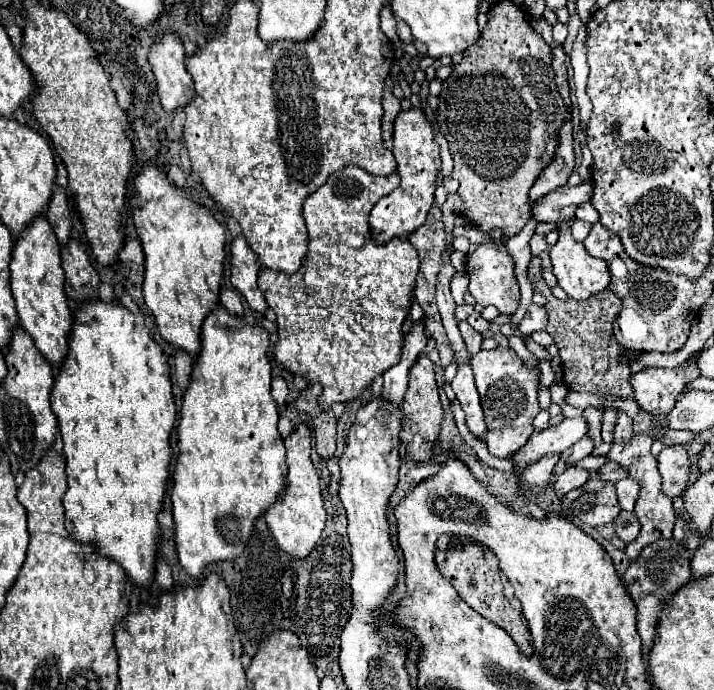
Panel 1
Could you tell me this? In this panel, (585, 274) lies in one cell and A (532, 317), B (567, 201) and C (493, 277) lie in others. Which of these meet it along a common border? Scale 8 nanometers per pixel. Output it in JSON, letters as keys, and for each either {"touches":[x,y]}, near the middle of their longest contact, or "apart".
{"A":"apart","B":{"touches":[565,221]},"C":"apart"}

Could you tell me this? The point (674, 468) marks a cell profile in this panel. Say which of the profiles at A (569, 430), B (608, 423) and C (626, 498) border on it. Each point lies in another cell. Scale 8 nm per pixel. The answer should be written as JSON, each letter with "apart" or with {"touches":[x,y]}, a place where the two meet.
{"A":"apart","B":"apart","C":"apart"}

